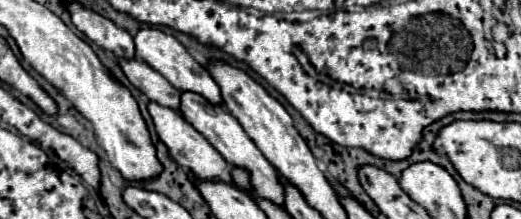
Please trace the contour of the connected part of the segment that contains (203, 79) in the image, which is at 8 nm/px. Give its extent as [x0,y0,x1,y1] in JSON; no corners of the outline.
[133,28,221,104]

